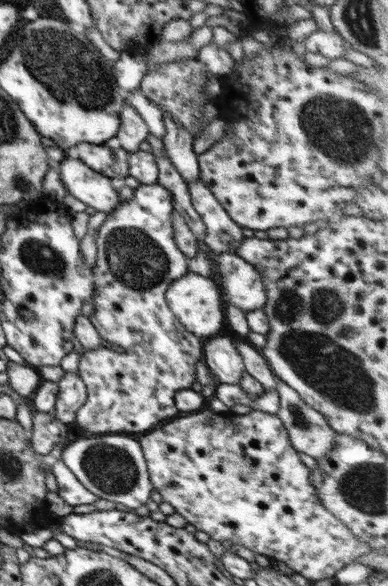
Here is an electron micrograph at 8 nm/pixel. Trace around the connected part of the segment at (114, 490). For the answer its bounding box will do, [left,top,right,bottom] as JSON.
[60,435,151,510]

